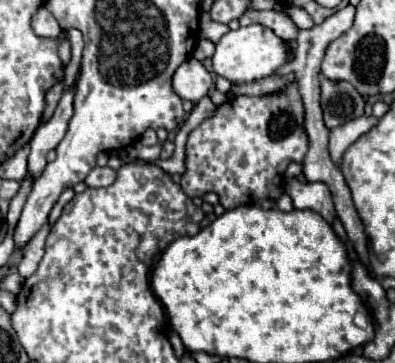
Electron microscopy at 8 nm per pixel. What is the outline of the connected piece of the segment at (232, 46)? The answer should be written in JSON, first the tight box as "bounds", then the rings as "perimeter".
{"bounds":[213,24,295,84],"perimeter":[[[261,24],[241,26],[237,30],[229,30],[215,46],[213,70],[219,76],[227,78],[229,82],[247,84],[247,82],[255,82],[255,80],[271,76],[279,66],[283,66],[289,60],[289,52],[293,50],[295,50],[295,42],[281,42],[281,38],[273,34],[273,30]]]}

